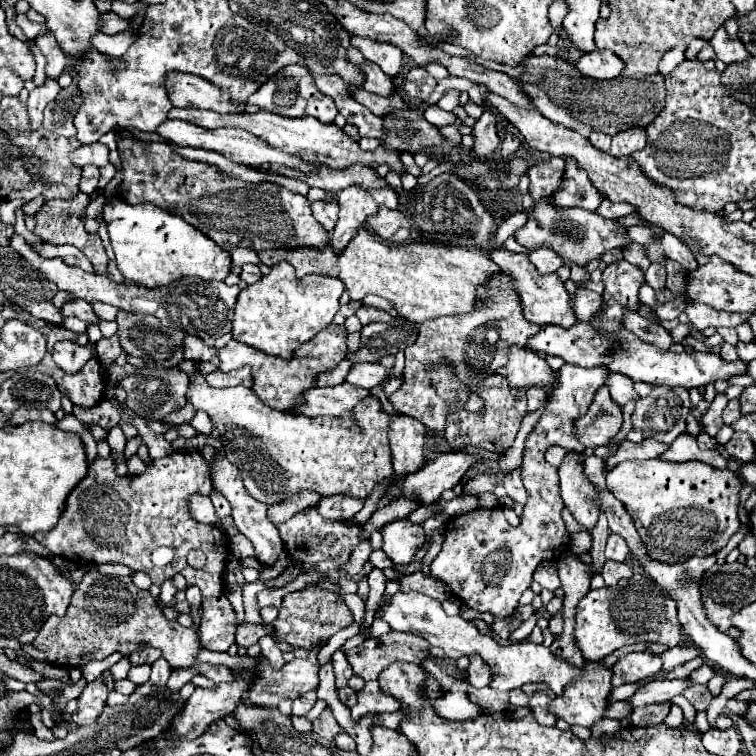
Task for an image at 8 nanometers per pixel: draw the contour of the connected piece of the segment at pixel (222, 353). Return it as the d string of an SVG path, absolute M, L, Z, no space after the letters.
M331 324L325 330L321 330L311 342L301 346L291 360L269 356L257 348L251 348L237 340L231 340L225 348L219 350L219 360L221 360L219 370L231 372L241 366L251 366L251 374L253 374L253 382L255 382L253 392L257 394L257 398L261 398L267 406L277 408L277 410L295 410L297 406L301 406L305 390L315 386L317 376L327 370L333 370L347 356L345 336L347 336L345 326Z

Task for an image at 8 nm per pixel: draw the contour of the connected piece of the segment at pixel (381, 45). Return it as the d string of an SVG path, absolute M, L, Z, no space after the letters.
M351 36L351 44L361 50L361 54L377 64L387 76L397 76L401 72L403 66L403 52L393 46L393 44L385 44L385 42L375 42L371 38L359 38L359 36Z

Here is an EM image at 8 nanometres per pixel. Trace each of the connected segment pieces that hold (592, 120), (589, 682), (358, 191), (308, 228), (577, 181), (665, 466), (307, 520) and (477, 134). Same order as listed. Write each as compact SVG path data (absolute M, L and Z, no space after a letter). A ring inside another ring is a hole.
M529 54L525 58L525 62L519 62L519 66L523 66L523 72L517 76L519 88L523 90L523 94L529 96L529 100L535 104L535 108L545 118L549 118L551 122L561 124L561 126L565 126L569 130L575 130L575 132L579 132L585 138L591 132L605 132L605 134L613 136L613 134L617 134L621 130L627 130L627 128L633 128L633 126L645 128L649 122L653 122L653 118L665 106L665 88L661 86L663 84L663 76L661 74L653 74L653 76L629 76L629 78L619 76L619 78L613 78L613 80L597 82L597 80L585 78L575 68L575 64L563 60L561 56L547 56L547 54L543 54L543 56Z
M585 662L581 670L585 670L585 678L577 678L573 686L565 686L565 690L549 704L549 710L567 724L591 728L603 718L609 706L607 698L613 688L613 670L603 662Z
M349 186L341 190L339 192L339 222L331 236L333 252L339 254L357 234L357 230L365 226L367 218L377 214L377 210L379 206L375 204L375 200L369 196L367 190L359 186Z
M121 138L119 148L125 160L125 172L117 196L127 204L153 204L171 210L185 222L201 230L215 244L231 252L233 248L279 250L279 248L325 248L329 234L313 218L309 200L297 192L285 190L273 182L249 184L217 170L217 166L187 160L165 142L153 142L143 148L133 138Z
M573 160L565 162L565 178L563 178L563 190L555 192L551 196L551 202L555 206L577 206L577 208L585 208L585 210L597 210L603 202L601 194L597 192L597 188L589 182L587 174L583 170L579 170Z
M661 458L631 460L621 462L609 470L607 486L629 510L629 516L633 518L639 534L643 536L643 542L647 544L649 556L663 562L681 562L691 554L715 554L741 526L737 508L743 476L727 468L717 470L703 462L679 464ZM665 530L671 530L673 536L667 536Z
M305 508L305 510L297 512L295 516L291 516L287 522L279 522L275 526L281 534L281 540L285 544L287 554L299 566L299 574L291 584L280 588L265 588L265 590L262 590L257 596L260 608L272 606L278 609L286 594L295 592L295 590L303 590L303 588L307 588L311 584L317 584L317 582L339 584L339 580L341 580L339 570L345 566L351 550L363 540L361 538L361 524L353 524L351 520L331 522L331 520L323 518L317 512L317 508Z
M483 112L483 116L475 122L473 126L473 156L475 158L487 158L491 156L497 148L499 148L499 136L497 136L497 128L495 128L495 114L493 112Z

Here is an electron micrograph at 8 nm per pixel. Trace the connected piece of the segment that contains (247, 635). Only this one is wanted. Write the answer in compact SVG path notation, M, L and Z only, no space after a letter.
M239 624L237 626L237 646L243 646L243 648L249 648L253 644L259 642L261 636L267 634L267 628L265 626L255 626L255 624Z

